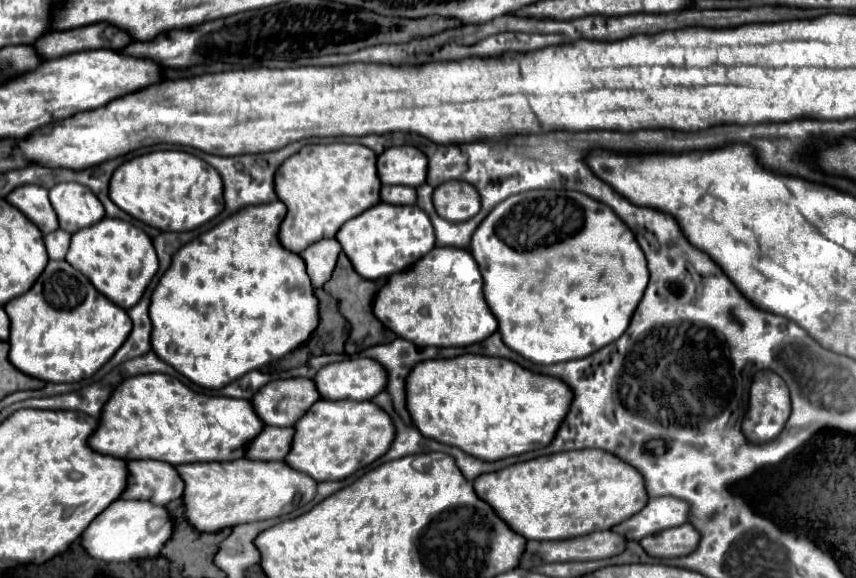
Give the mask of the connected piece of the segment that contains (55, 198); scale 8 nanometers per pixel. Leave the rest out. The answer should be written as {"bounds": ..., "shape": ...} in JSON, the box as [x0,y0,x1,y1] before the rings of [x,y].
{"bounds":[49,183,105,233],"shape":[[[59,183],[49,189],[49,201],[59,217],[59,225],[67,233],[77,233],[79,229],[91,227],[105,217],[101,201],[91,193],[91,189],[79,183]]]}

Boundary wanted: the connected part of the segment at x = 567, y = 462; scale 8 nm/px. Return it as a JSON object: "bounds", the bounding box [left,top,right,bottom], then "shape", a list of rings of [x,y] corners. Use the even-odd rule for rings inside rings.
{"bounds":[473,449,649,541],"shape":[[[603,449],[565,451],[517,463],[505,467],[503,473],[479,475],[473,487],[511,529],[525,539],[539,541],[559,541],[611,529],[639,513],[649,501],[643,475],[633,465]]]}

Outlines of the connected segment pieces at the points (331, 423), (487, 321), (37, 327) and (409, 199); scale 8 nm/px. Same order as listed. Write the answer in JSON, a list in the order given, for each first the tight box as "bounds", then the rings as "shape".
[{"bounds":[285,399,395,481],"shape":[[[319,399],[297,421],[291,453],[285,457],[285,463],[311,475],[315,481],[339,481],[385,455],[393,439],[395,425],[391,417],[375,403]]]},{"bounds":[373,247,497,347],"shape":[[[435,247],[411,269],[391,275],[389,283],[375,297],[373,313],[385,327],[415,345],[467,347],[487,339],[491,333],[497,331],[497,319],[483,297],[483,277],[479,273],[479,267],[467,249],[457,247]]]},{"bounds":[7,261,131,383],"shape":[[[49,261],[35,285],[7,305],[11,319],[9,361],[23,373],[51,383],[73,383],[95,375],[131,333],[125,309],[103,297],[67,261]]]},{"bounds":[381,187,417,205],"shape":[[[383,187],[381,201],[385,203],[399,203],[399,205],[413,205],[417,201],[417,191],[413,187]]]}]

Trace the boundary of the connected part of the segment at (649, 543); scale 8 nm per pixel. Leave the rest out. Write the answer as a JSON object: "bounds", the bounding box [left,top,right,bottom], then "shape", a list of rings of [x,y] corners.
{"bounds":[639,523,701,557],"shape":[[[685,523],[681,527],[673,527],[657,535],[649,535],[639,543],[653,557],[681,557],[693,553],[699,545],[699,539],[701,539],[699,531],[693,525]]]}

